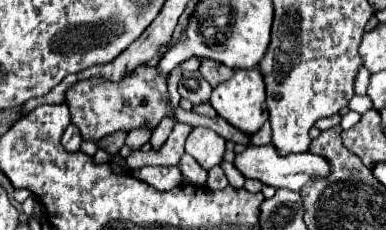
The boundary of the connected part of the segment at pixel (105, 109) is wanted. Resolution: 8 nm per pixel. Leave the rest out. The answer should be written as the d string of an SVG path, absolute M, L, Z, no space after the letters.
M139 65L139 69L135 69L131 75L123 77L117 83L103 81L103 77L79 81L73 85L73 89L67 89L65 103L71 111L71 123L77 125L77 129L81 131L81 137L85 141L87 139L99 141L99 139L113 135L117 131L129 133L133 129L141 129L143 125L149 131L153 131L163 117L173 115L173 119L179 123L187 123L193 127L197 127L197 125L207 127L207 129L213 129L217 135L221 135L227 141L249 145L249 137L245 133L241 133L239 129L231 127L221 117L205 117L205 115L197 115L195 111L183 111L181 107L177 107L177 109L171 107L169 93L167 93L167 77L163 77L159 73L157 65Z

